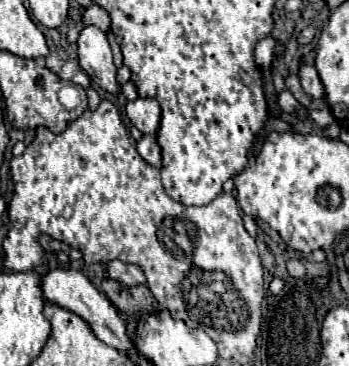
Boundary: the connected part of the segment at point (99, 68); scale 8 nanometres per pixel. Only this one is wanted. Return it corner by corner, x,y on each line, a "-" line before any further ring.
89,24
79,32
77,58
79,58
79,66
89,74
89,78
99,88
111,94
121,92
121,86
115,80
117,68
111,58
111,46
107,42
105,32
101,32
97,26

